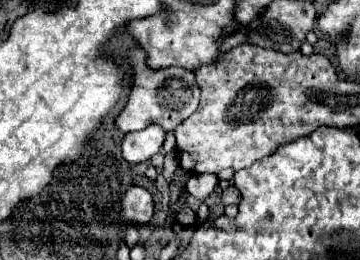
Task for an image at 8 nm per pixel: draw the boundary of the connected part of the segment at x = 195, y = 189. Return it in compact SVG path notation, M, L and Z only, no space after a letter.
M191 175L191 179L187 181L185 187L187 187L189 195L203 201L205 197L209 197L215 191L217 185L219 185L217 175Z

